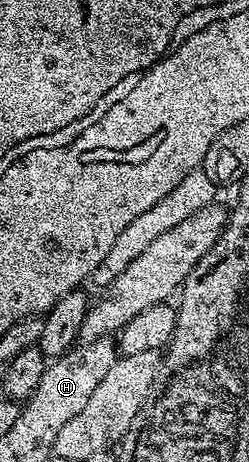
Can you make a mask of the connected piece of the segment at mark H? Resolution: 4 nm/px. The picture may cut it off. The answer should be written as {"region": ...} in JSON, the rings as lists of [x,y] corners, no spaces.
{"region":[[[112,336],[78,342],[48,366],[34,395],[24,402],[21,410],[27,417],[59,417],[59,421],[67,423],[88,405],[97,383],[116,360],[117,345]]]}

